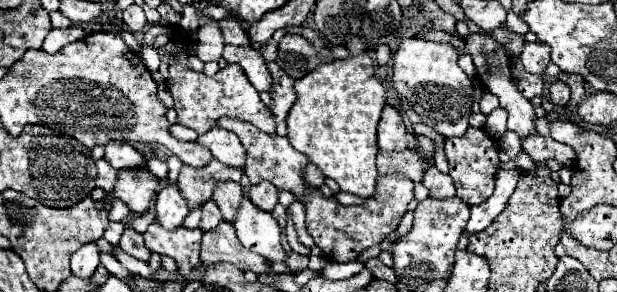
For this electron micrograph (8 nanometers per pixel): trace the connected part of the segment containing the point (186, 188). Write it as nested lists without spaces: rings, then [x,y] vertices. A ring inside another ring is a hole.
[[[213,159],[213,163],[209,163],[209,167],[183,167],[181,175],[179,175],[179,187],[181,193],[189,205],[189,211],[193,211],[193,207],[203,207],[213,193],[213,187],[219,181],[239,181],[243,175],[241,169],[235,167],[225,167],[223,163],[219,163],[217,159]]]

